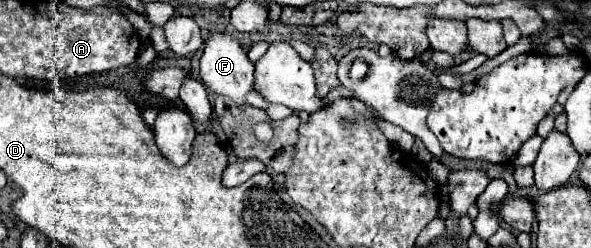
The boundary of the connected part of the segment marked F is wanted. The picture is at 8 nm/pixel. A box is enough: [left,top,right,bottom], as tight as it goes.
[201,32,253,102]

